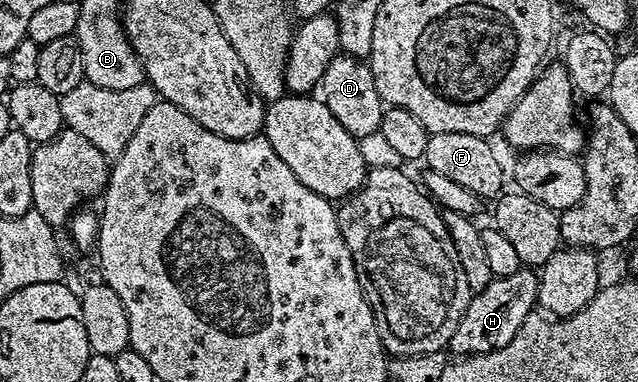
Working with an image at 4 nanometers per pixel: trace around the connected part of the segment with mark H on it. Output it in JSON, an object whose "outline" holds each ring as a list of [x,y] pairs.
{"outline":[[[523,266],[520,270],[516,270],[516,274],[497,277],[488,286],[484,286],[484,290],[471,295],[468,306],[460,318],[460,326],[450,339],[449,351],[454,351],[455,357],[465,358],[488,354],[492,350],[500,350],[504,346],[508,346],[508,342],[512,342],[512,338],[516,338],[516,330],[520,330],[520,326],[524,326],[524,318],[528,318],[531,312],[535,311],[537,303],[538,272],[533,267]]]}

